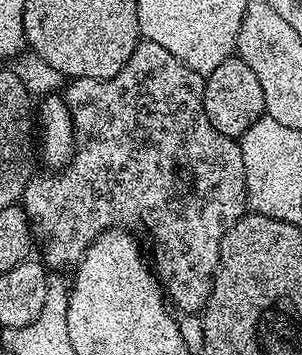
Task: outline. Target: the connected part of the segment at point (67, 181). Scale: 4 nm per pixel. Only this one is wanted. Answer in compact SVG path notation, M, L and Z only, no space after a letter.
M141 39L134 47L130 59L126 59L126 67L122 67L122 71L118 71L118 75L114 75L110 79L78 77L69 80L62 96L69 107L73 119L73 130L76 132L75 153L72 161L59 171L53 172L50 175L53 177L33 176L32 180L28 182L28 186L25 187L22 198L22 208L24 214L28 217L28 226L32 228L32 240L37 246L44 245L43 264L52 271L62 271L58 269L68 268L68 270L71 270L79 265L80 260L84 258L84 252L95 243L98 235L102 235L108 229L133 227L132 225L136 225L141 221L148 228L149 235L152 236L150 265L156 274L156 278L160 280L167 300L177 310L180 308L179 312L181 314L203 314L204 308L208 306L208 300L210 299L222 239L226 235L226 231L230 231L230 227L234 227L234 223L238 223L238 219L242 219L245 213L249 212L246 167L242 163L240 142L235 137L222 135L222 131L218 131L218 127L214 127L214 123L210 123L210 119L206 119L204 77L198 71L186 67L186 63L182 63L182 59L170 55L170 51L166 51L166 47L162 47L153 41Z

